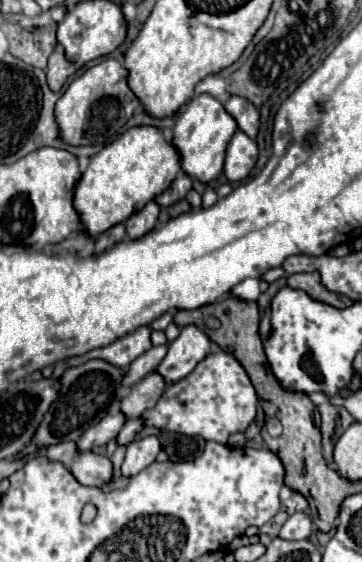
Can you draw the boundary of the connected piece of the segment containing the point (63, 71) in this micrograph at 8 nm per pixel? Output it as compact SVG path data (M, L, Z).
M57 46L53 54L49 56L49 66L47 66L47 84L53 92L59 92L65 84L65 80L75 74L75 66L65 58L63 48Z

